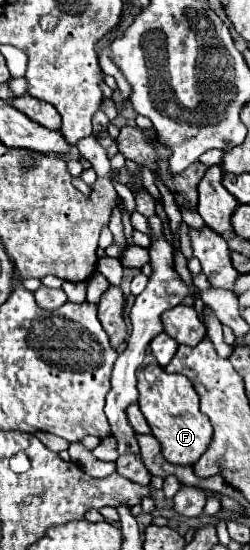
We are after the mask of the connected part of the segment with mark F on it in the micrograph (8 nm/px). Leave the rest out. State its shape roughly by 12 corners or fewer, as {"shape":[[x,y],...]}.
{"shape":[[137,373],[139,407],[161,455],[193,465],[213,427],[183,375]]}

